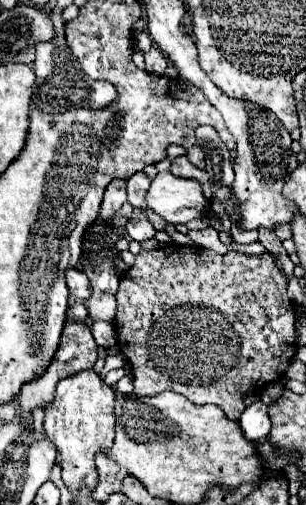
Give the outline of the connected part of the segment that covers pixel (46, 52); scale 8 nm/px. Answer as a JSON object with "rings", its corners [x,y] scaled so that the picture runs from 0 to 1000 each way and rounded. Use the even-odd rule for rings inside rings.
{"rings":[[[173,38],[180,42],[180,73],[127,85],[114,93],[114,172],[108,172],[108,212],[147,220],[147,224],[193,224],[193,220],[232,220],[232,216],[258,216],[258,212],[291,212],[291,216],[324,216],[343,212],[356,200],[369,200],[376,176],[363,172],[363,180],[310,180],[310,164],[304,156],[278,152],[278,145],[265,145],[265,129],[258,121],[239,113],[239,105],[225,105],[225,89],[206,73],[206,42],[199,38]]]}

